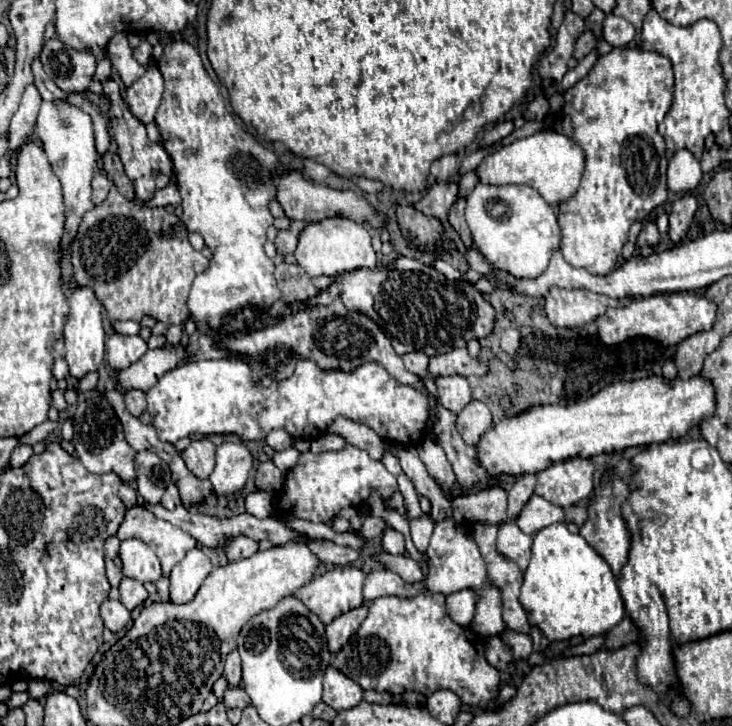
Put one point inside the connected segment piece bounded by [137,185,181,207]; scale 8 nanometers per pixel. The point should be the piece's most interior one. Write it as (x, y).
(170, 195)

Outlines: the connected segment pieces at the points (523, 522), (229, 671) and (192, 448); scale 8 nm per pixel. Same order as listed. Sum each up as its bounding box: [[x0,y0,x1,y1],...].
[[515,495,565,535],[223,651,241,687],[181,439,215,479]]

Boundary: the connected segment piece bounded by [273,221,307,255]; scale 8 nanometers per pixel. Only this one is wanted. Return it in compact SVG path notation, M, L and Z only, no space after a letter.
M293 221L289 229L277 233L277 237L275 237L273 243L275 243L275 249L277 249L279 255L289 255L289 253L295 251L299 231L301 231L305 225L307 225L307 223L303 223L303 221Z

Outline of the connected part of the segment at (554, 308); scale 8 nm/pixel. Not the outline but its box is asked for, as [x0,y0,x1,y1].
[545,287,622,327]

